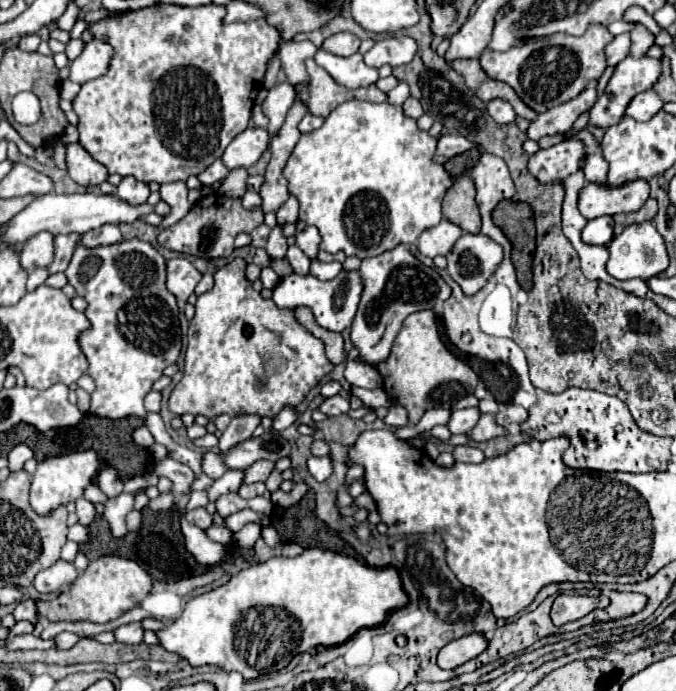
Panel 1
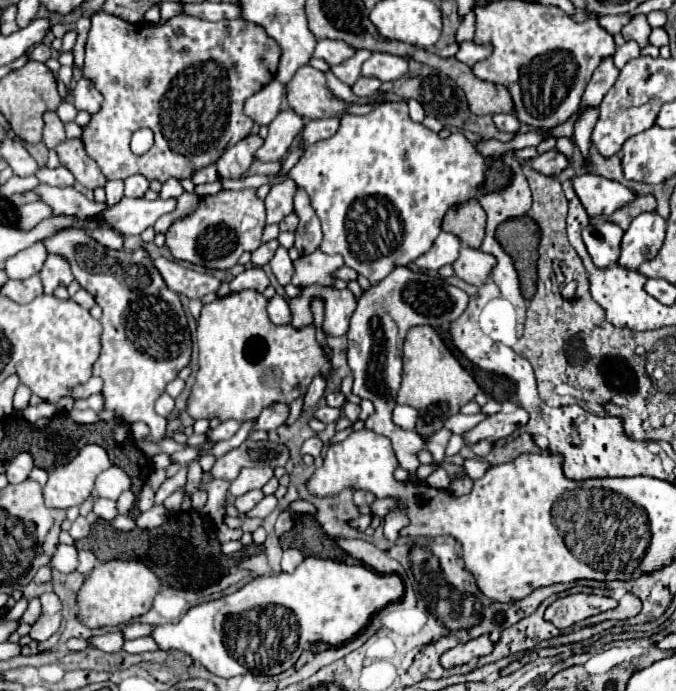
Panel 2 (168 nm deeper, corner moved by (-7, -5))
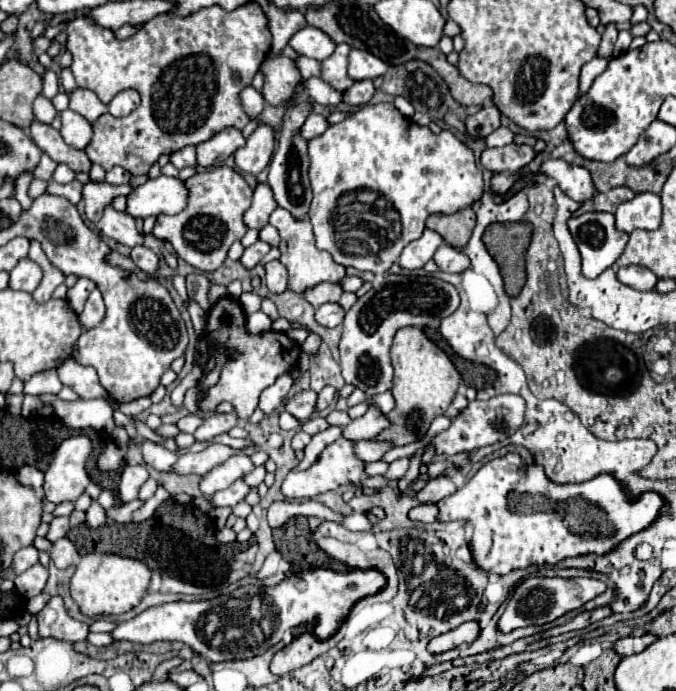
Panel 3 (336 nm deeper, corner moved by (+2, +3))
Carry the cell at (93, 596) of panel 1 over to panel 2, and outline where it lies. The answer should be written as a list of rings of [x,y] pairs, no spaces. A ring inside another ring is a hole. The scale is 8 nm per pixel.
[[[140,561],[98,563],[78,593],[78,619],[90,629],[130,623],[152,607],[152,601],[160,587],[160,579]]]

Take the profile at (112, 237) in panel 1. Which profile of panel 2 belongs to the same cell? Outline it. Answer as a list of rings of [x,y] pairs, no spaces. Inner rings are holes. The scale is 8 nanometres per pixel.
[[[94,229],[90,235],[92,235],[100,245],[104,245],[104,247],[108,247],[108,249],[122,249],[122,247],[124,247],[124,237],[118,235],[118,233],[114,233],[112,229]]]

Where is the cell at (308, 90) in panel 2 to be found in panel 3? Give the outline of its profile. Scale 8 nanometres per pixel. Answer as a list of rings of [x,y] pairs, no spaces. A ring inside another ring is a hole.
[[[267,55],[259,67],[263,73],[263,89],[261,95],[267,105],[283,105],[287,97],[291,97],[291,89],[295,89],[295,81],[301,81],[299,69],[293,59],[277,55]]]

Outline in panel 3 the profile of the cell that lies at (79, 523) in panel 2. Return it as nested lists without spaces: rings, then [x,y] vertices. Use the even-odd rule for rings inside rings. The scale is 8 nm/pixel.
[[[55,517],[51,523],[49,523],[49,533],[45,535],[51,543],[65,537],[69,531],[69,519],[67,517]]]

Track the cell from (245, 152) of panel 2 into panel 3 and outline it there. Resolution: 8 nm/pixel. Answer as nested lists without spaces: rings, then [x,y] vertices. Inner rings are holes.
[[[227,127],[219,131],[215,137],[211,137],[209,141],[197,145],[197,163],[201,167],[213,167],[215,163],[223,163],[243,145],[245,145],[245,137],[241,135],[241,131],[235,127]]]

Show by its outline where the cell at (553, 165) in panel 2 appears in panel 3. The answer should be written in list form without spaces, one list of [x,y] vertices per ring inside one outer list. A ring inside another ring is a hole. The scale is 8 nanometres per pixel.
[[[509,143],[505,147],[497,147],[497,149],[483,149],[481,153],[481,163],[485,169],[493,171],[493,173],[501,173],[501,171],[519,171],[521,167],[529,165],[535,157],[535,151],[529,145],[517,145],[517,143]]]

